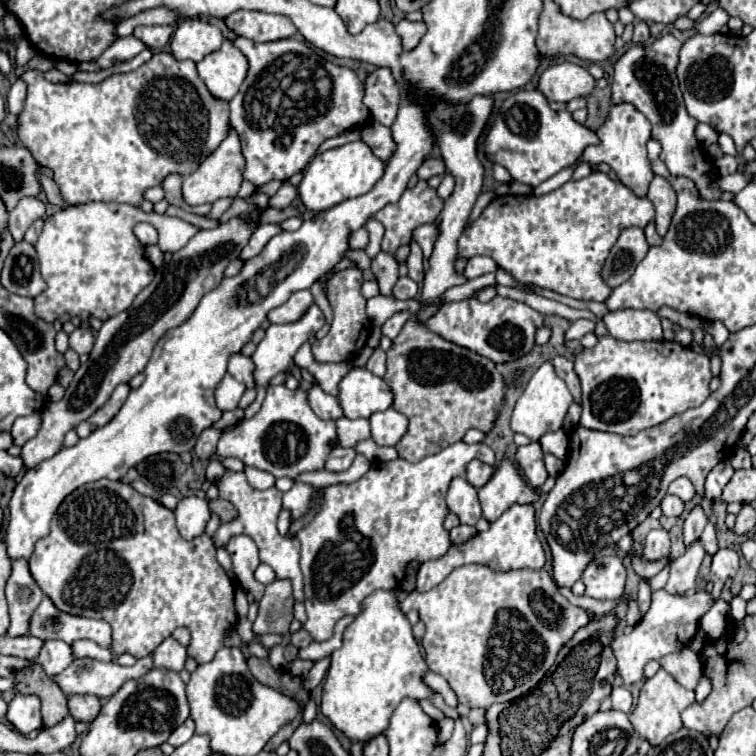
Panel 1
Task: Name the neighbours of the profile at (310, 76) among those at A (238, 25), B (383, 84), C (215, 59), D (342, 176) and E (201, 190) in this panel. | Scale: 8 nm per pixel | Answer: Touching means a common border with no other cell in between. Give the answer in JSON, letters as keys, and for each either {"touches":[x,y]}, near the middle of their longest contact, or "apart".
{"A":{"touches":[265,41]},"B":{"touches":[363,101]},"C":{"touches":[247,69]},"D":{"touches":[309,161]},"E":{"touches":[240,149]}}

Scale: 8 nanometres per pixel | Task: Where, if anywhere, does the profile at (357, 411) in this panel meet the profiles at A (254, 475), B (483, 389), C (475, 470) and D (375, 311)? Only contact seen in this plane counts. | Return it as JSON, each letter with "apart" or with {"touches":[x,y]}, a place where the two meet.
{"A":"apart","B":{"touches":[388,389]},"C":"apart","D":"apart"}

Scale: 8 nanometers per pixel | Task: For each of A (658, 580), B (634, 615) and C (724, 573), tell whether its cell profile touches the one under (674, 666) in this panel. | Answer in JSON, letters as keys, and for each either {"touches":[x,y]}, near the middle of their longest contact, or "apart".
{"A":"apart","B":"apart","C":"apart"}

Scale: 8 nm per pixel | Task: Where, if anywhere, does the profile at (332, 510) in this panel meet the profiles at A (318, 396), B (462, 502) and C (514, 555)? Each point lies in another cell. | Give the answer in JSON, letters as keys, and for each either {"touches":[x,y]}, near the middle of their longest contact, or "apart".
{"A":"apart","B":{"touches":[447,489]},"C":{"touches":[437,558]}}

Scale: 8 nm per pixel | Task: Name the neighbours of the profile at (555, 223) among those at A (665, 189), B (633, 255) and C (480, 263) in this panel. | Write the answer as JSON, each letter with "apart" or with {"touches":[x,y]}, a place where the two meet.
{"A":{"touches":[653,205]},"B":{"touches":[609,251]},"C":{"touches":[485,256]}}

